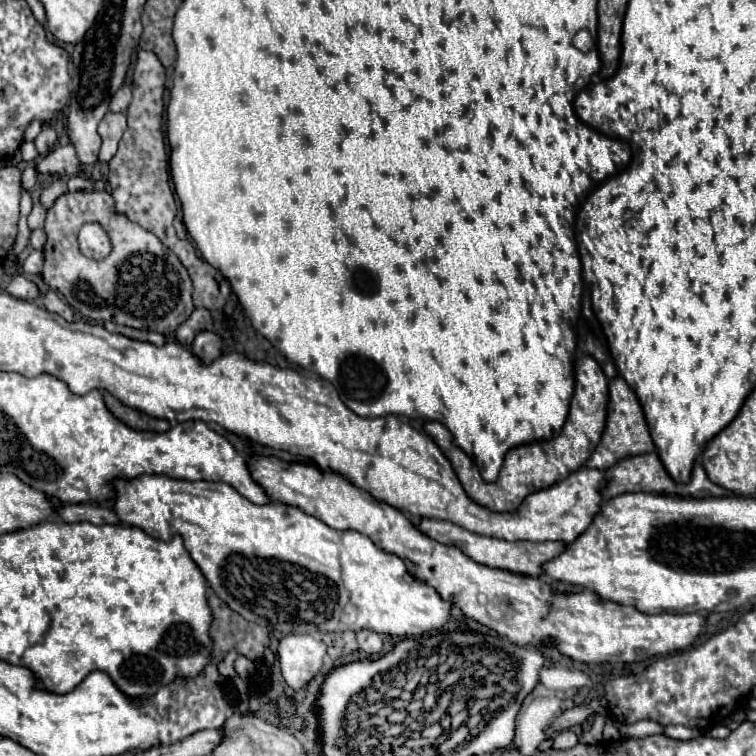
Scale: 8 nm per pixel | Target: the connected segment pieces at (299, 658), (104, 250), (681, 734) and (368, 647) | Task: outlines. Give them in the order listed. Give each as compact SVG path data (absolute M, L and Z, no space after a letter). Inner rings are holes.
M287 634L279 640L277 656L285 682L291 688L305 686L321 668L325 656L325 642L311 634Z
M85 224L81 228L79 246L89 258L105 258L111 252L111 242L99 224Z
M667 726L665 728L665 734L669 738L675 738L675 740L691 740L691 738L699 738L701 736L701 730L697 728L689 728L689 726Z
M363 628L357 632L357 642L359 642L359 648L365 650L367 654L377 654L381 652L381 646L383 646L381 636L369 628Z

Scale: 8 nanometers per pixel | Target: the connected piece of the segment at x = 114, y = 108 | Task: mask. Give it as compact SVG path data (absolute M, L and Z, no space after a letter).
M123 84L123 86L115 92L115 96L111 98L109 110L111 110L111 112L125 112L127 106L129 106L129 102L131 102L131 86L129 86L129 84Z

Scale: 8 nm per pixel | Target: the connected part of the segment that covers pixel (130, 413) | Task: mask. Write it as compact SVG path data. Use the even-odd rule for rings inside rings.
M107 390L103 392L103 398L105 398L105 406L109 408L109 412L133 430L149 430L149 432L167 432L169 430L167 420L147 416L139 410L131 410L129 406L123 406L119 400L115 400Z

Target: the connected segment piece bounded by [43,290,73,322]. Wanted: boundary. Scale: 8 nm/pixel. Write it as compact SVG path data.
M47 290L47 292L43 294L43 304L45 304L45 308L47 308L49 312L55 312L55 314L63 316L67 322L73 320L73 310L71 310L71 306L69 306L55 290Z

